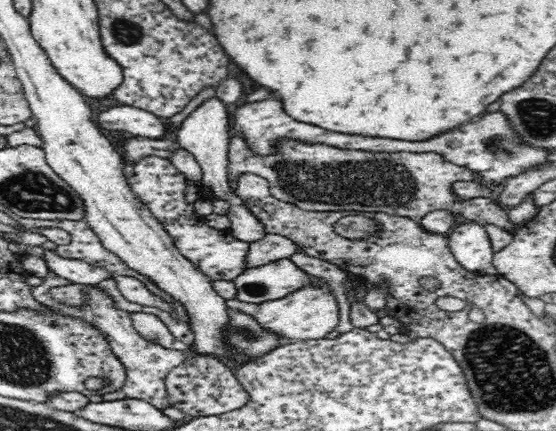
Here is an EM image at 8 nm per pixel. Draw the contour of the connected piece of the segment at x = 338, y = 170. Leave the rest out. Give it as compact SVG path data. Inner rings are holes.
M235 132L230 138L227 158L229 179L239 181L241 174L257 174L268 181L273 197L307 211L373 212L419 219L430 211L443 209L453 212L460 221L469 219L483 226L493 224L507 231L516 227L515 223L508 220L508 209L501 207L495 196L465 201L457 199L451 191L453 183L476 180L474 173L432 151L370 152L281 138L276 145L276 152L263 156L255 154L247 140Z

